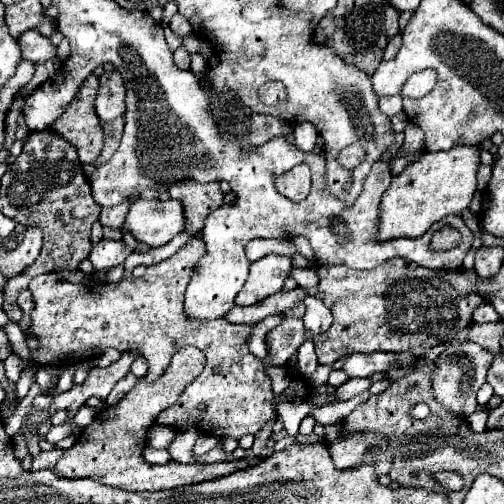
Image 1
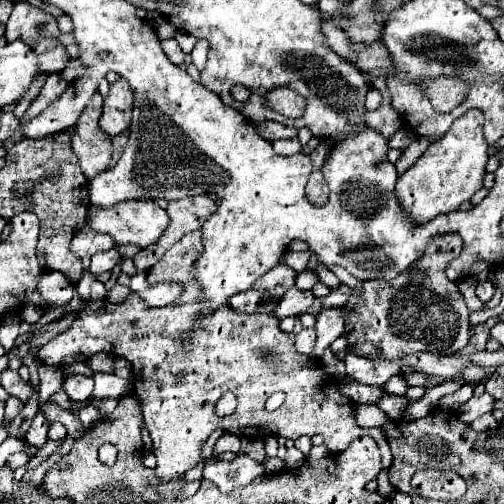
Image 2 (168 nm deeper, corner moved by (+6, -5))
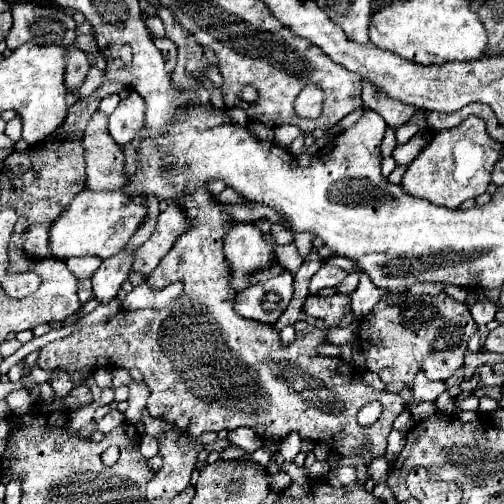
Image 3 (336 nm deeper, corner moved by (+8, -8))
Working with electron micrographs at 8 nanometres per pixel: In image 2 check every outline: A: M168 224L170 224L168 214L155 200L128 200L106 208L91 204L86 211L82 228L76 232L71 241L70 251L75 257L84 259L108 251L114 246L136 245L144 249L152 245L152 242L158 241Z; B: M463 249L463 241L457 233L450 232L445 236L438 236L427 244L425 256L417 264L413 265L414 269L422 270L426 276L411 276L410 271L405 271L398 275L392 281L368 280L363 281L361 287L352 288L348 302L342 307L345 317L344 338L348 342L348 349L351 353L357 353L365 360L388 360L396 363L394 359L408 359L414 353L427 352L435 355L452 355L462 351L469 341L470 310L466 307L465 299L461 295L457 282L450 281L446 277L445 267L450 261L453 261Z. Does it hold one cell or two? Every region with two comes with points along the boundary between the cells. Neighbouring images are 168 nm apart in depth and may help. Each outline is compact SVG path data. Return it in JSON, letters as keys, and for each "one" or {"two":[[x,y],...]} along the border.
{"A":{"two":[[79,230],[103,232],[112,239],[115,245]]},"B":"one"}

